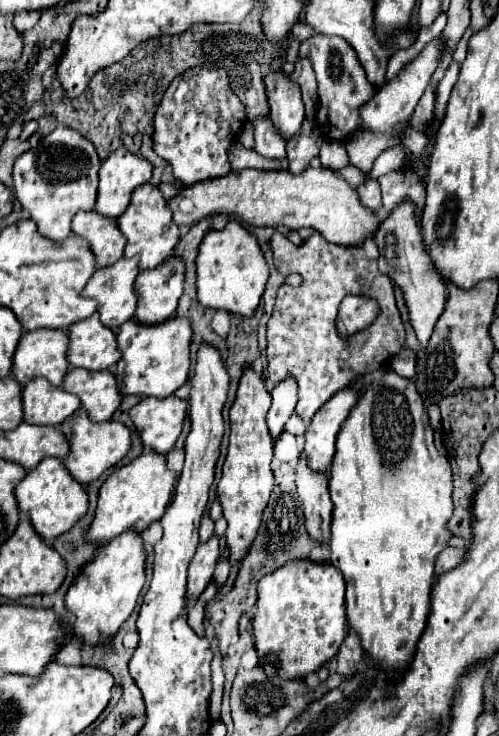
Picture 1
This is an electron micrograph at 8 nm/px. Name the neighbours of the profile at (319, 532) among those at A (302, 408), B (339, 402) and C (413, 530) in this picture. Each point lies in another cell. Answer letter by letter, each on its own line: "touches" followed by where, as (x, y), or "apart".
A: apart
B: touches (309, 465)
C: touches (332, 507)

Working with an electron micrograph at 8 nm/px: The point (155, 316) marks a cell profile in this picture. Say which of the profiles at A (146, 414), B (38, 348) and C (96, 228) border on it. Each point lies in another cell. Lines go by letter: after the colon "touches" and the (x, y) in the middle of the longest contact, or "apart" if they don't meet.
A: apart
B: apart
C: apart

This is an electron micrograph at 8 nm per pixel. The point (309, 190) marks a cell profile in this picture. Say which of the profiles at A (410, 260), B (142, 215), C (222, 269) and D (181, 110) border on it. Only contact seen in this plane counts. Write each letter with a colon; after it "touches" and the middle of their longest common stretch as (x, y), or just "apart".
A: touches (377, 226)
B: touches (172, 215)
C: touches (239, 221)
D: touches (206, 180)

